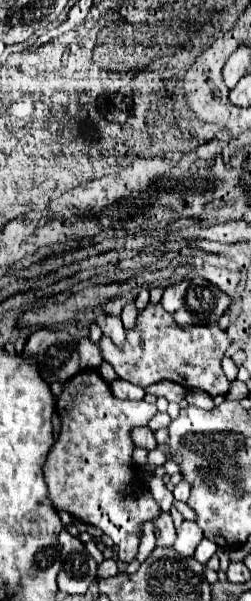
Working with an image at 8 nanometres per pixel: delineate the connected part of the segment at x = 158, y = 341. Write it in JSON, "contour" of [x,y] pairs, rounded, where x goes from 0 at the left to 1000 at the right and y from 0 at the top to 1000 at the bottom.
{"contour":[[[590,506],[582,516],[550,526],[542,546],[502,552],[502,576],[470,582],[438,562],[398,566],[406,596],[446,606],[462,622],[558,646],[590,646],[637,632],[685,632],[741,646],[789,646],[837,659],[900,656],[916,646],[908,629],[884,619],[876,599],[916,576],[900,552],[853,542],[709,542],[645,509]]]}

